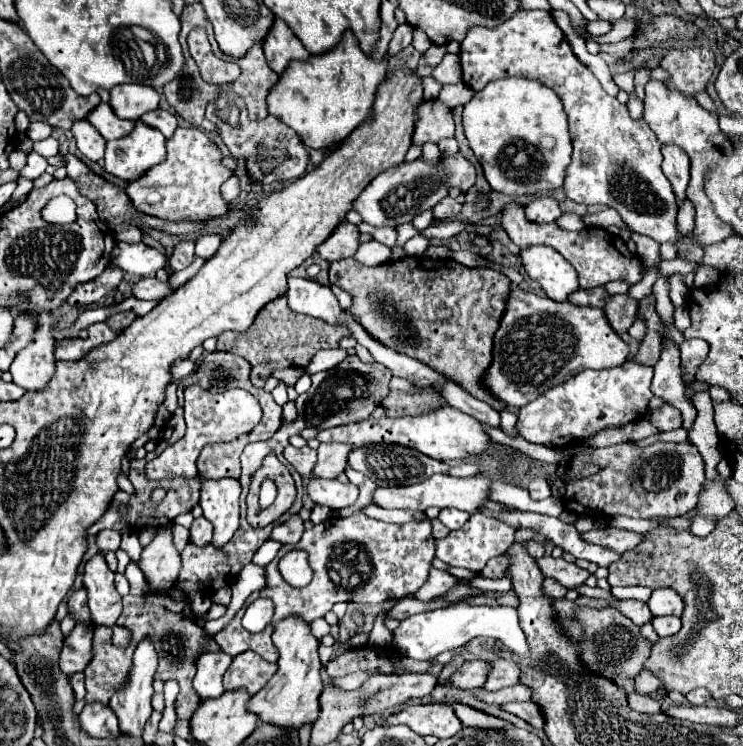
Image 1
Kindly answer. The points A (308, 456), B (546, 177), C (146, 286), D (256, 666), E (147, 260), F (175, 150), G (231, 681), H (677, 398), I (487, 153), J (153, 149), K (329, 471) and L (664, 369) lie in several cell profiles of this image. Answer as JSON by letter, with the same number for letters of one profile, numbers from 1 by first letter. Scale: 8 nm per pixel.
{"A":1,"B":2,"C":3,"D":4,"E":5,"F":6,"G":4,"H":7,"I":2,"J":8,"K":9,"L":7}

